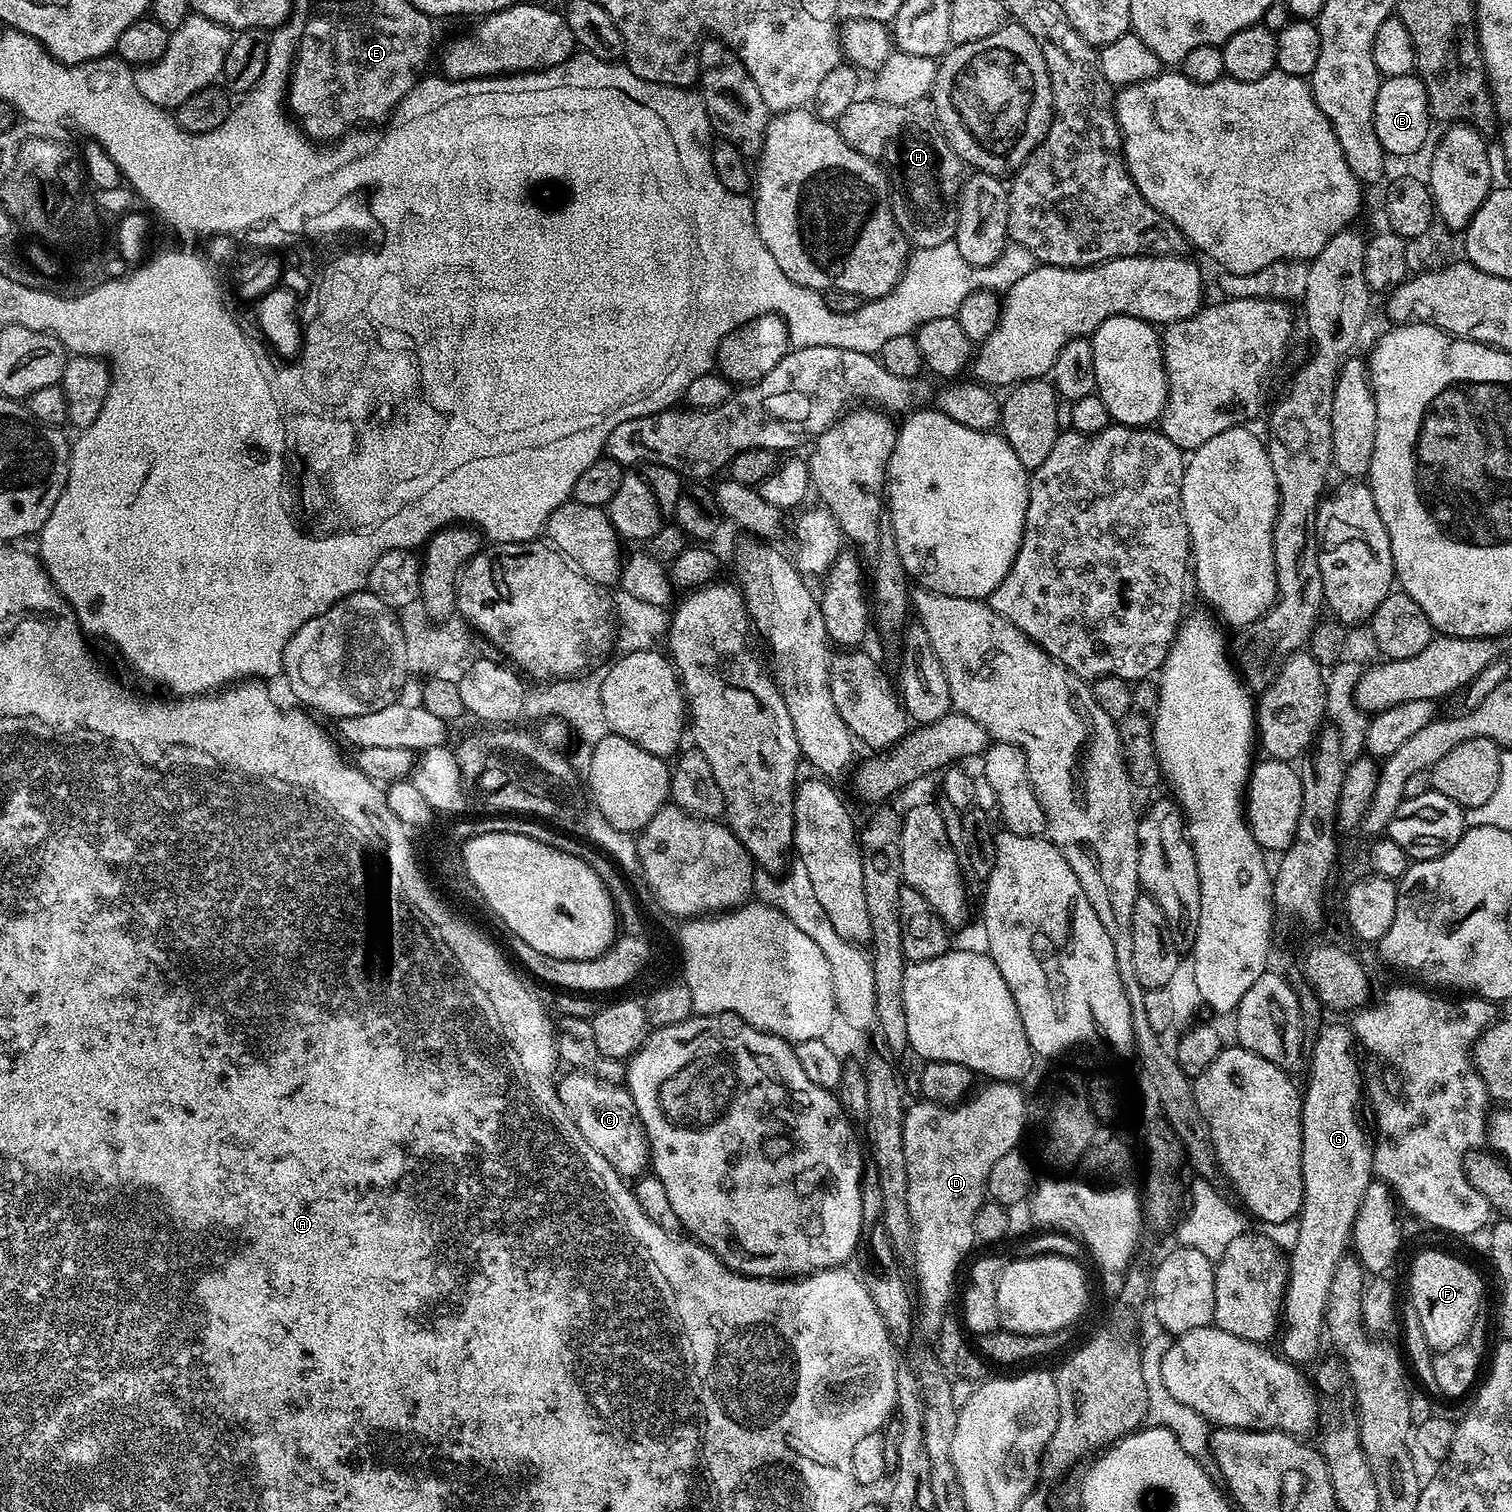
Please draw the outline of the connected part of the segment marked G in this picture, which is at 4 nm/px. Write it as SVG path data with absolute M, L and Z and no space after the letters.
M1347 1023L1326 1025L1320 1037L1310 1044L1312 1065L1308 1068L1308 1089L1305 1087L1302 1092L1304 1197L1298 1217L1298 1242L1286 1260L1288 1282L1284 1290L1283 1328L1278 1336L1279 1355L1297 1366L1305 1366L1321 1355L1320 1336L1322 1340L1330 1282L1338 1262L1349 1251L1354 1218L1358 1206L1362 1206L1362 1194L1366 1194L1366 1186L1374 1182L1374 1144L1369 1129L1367 1132L1360 1121L1362 1068L1352 1048L1354 1037Z

